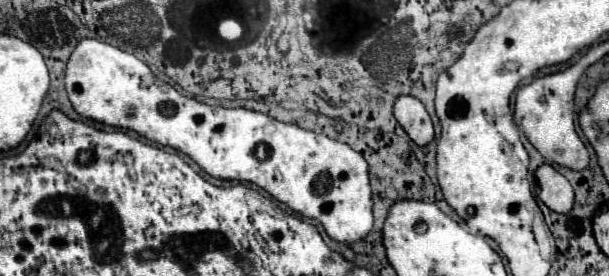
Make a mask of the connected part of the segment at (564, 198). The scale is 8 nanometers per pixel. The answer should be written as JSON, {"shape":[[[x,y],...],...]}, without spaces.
{"shape":[[[544,164],[536,170],[536,182],[538,182],[538,198],[554,212],[568,214],[574,206],[574,190],[570,182],[556,172],[552,166]]]}

